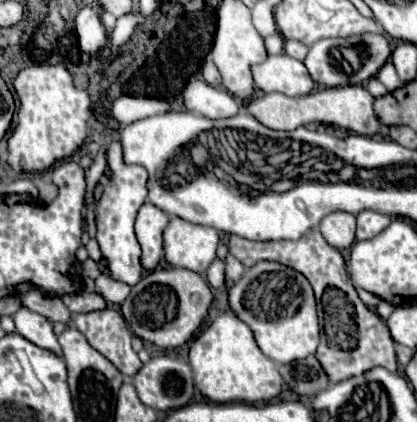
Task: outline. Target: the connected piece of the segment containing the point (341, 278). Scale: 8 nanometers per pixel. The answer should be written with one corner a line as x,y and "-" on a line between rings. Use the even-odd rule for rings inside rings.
312,229
296,241
248,241
244,237
232,235
228,243
228,253
234,255
244,267
252,267
258,261
276,261
296,269
310,281
318,303
322,333
316,357
328,373
330,383
362,375
376,365
386,367
388,371
396,371
394,341
384,319
380,319
380,315
376,315
362,303
346,271
342,253
330,247
318,229

